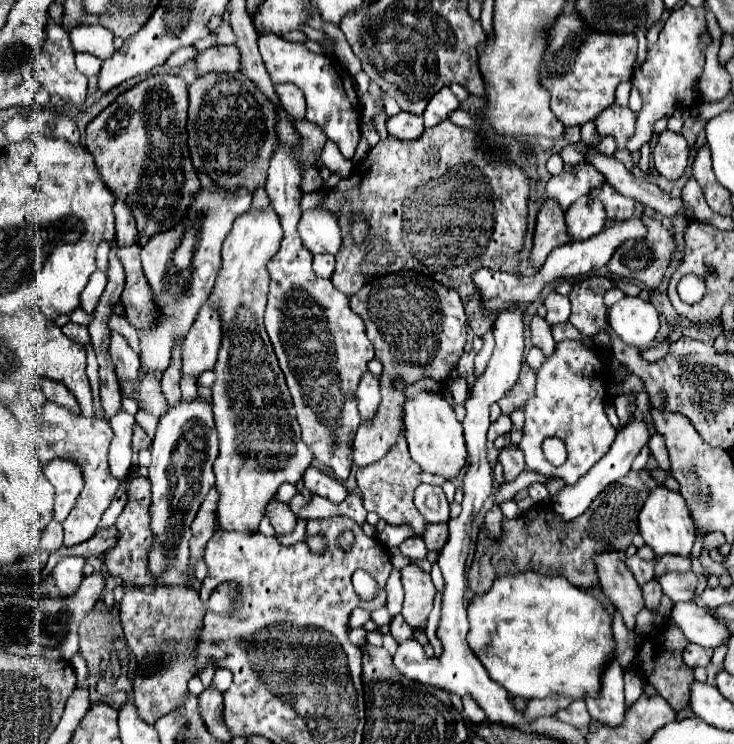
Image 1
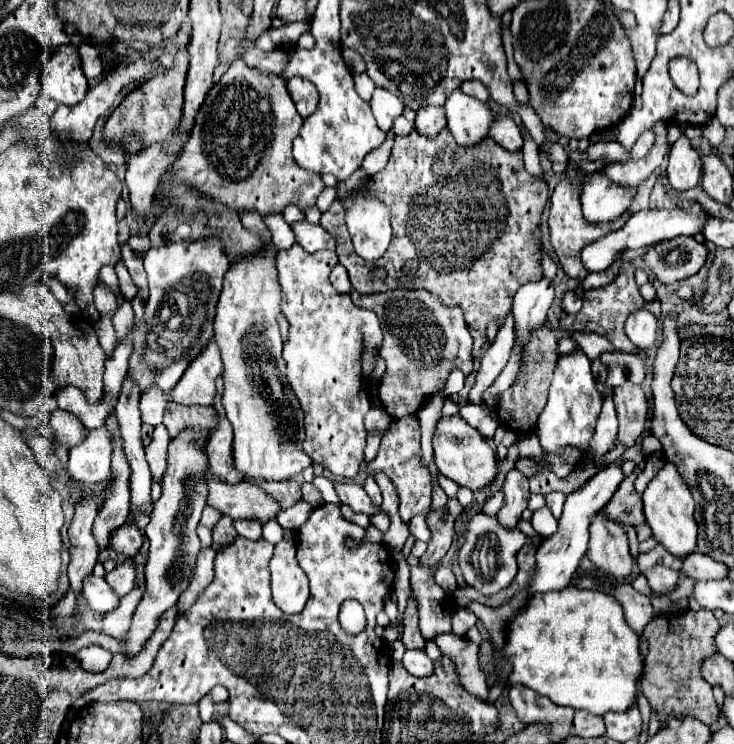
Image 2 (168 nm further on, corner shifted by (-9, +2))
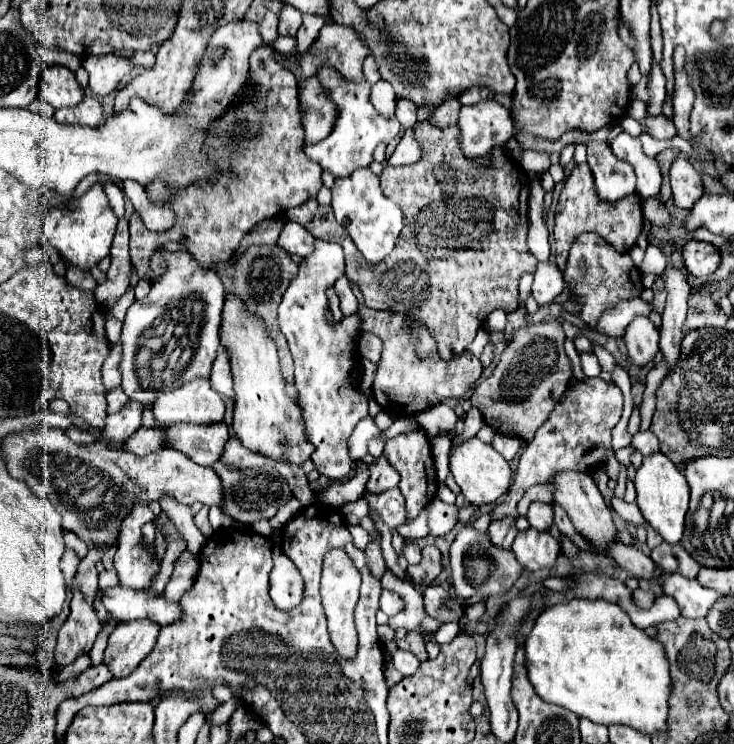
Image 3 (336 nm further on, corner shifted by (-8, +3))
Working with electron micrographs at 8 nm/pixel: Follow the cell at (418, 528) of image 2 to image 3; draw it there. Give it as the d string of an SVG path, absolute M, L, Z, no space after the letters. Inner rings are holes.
M433 499L427 505L427 513L429 513L429 533L433 537L447 535L457 523L457 507L447 505L441 499Z

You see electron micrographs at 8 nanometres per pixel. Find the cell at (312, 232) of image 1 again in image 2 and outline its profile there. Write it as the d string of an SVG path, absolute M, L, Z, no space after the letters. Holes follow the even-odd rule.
M306 220L294 222L292 232L296 236L296 242L310 254L318 252L318 250L324 250L324 248L330 248L330 250L336 248L336 240L322 226L308 224Z

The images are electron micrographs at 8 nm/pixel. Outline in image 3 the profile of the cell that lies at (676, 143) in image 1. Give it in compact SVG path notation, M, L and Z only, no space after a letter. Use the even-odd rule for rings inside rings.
M677 157L671 163L669 169L669 179L671 179L671 191L673 191L673 201L681 209L691 209L693 201L703 195L703 185L701 185L701 173L695 171L689 159Z

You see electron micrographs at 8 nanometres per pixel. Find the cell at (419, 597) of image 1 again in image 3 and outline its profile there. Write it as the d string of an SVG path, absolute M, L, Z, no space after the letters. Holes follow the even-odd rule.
M427 585L423 589L423 599L425 599L427 615L437 619L439 623L459 621L463 615L461 601L453 599L453 595L447 589L443 589L441 585Z

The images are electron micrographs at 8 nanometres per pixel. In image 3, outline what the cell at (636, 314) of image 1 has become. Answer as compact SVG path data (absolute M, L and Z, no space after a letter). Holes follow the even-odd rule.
M635 317L627 325L623 341L625 341L631 361L639 367L649 363L655 357L655 353L659 351L657 349L657 341L659 341L657 329L649 317Z

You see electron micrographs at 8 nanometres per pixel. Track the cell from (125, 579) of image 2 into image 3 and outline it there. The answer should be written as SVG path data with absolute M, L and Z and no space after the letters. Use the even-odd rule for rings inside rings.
M137 501L131 513L123 519L117 535L117 553L115 553L115 571L119 585L131 589L145 589L149 579L159 571L159 561L153 557L153 551L143 543L141 527L147 521L153 521L155 515L145 501Z

